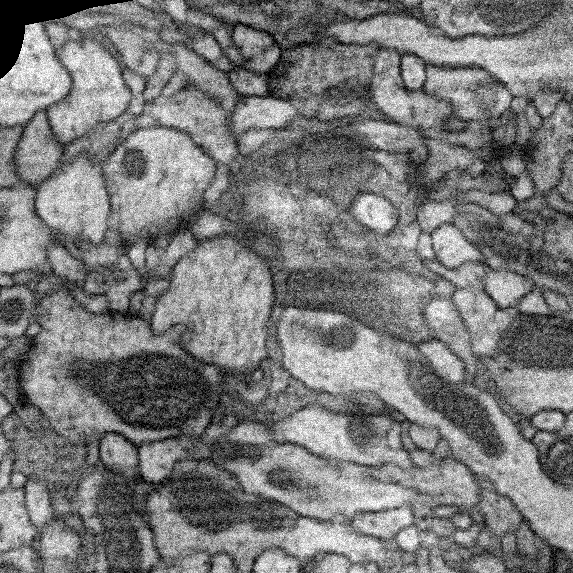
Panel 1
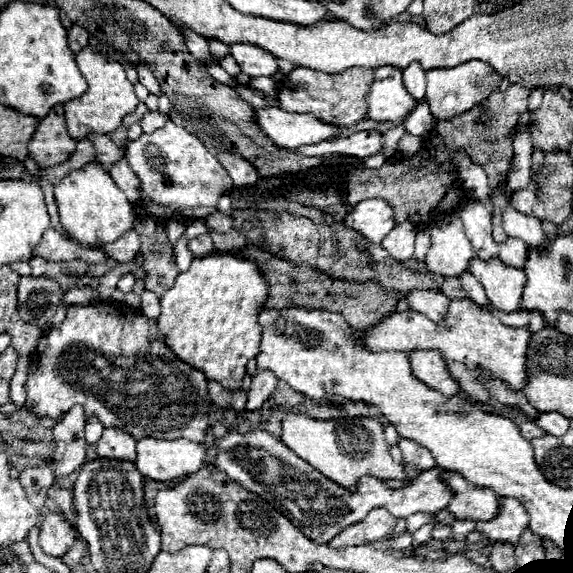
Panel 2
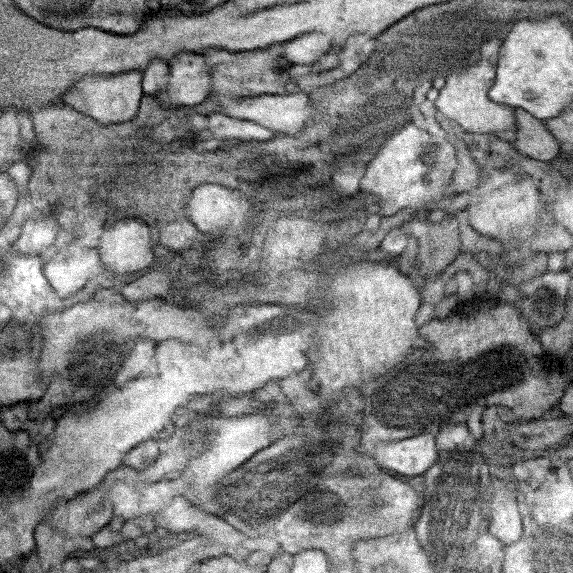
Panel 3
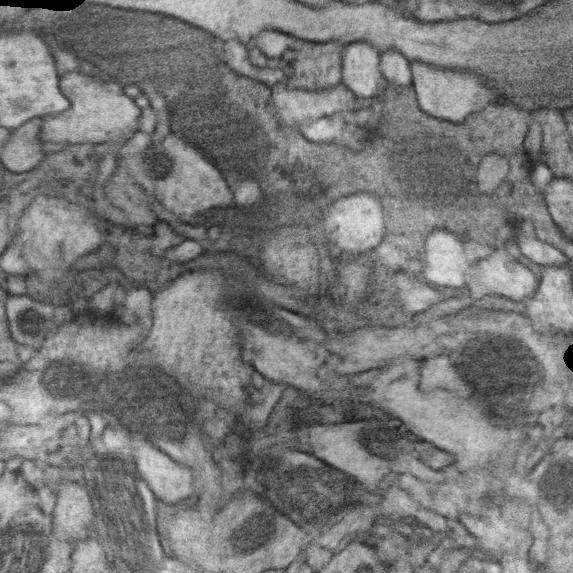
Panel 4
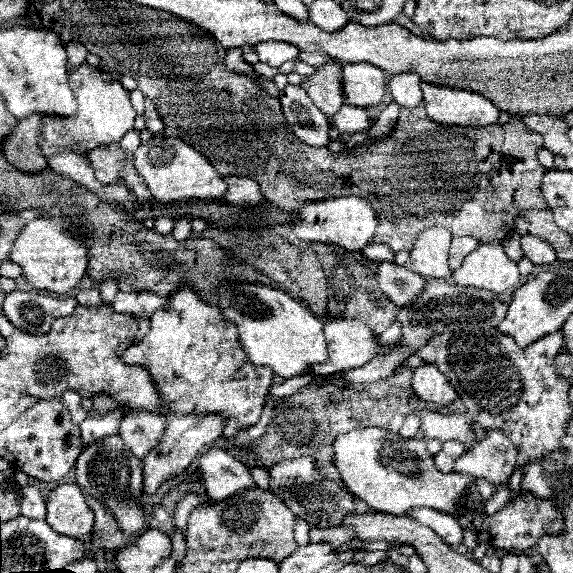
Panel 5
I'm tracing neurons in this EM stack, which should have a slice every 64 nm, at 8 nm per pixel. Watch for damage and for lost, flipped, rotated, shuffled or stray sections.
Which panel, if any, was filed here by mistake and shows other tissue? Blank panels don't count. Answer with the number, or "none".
none

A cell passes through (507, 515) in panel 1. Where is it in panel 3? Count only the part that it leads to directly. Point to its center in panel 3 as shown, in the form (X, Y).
(53, 549)

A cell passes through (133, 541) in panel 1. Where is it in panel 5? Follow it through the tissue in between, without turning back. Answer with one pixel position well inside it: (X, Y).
(106, 470)

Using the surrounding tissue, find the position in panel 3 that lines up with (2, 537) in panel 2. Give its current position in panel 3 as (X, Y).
(560, 525)

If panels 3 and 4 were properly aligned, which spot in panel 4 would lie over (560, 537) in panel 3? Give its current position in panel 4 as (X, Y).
(14, 534)

